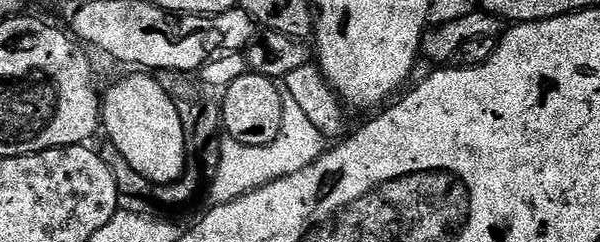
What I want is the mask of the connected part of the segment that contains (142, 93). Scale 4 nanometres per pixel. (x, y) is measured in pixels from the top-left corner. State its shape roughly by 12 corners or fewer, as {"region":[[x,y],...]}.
{"region":[[149,73],[101,101],[101,127],[128,170],[176,183],[183,121]]}

